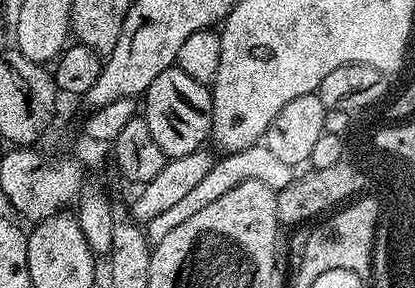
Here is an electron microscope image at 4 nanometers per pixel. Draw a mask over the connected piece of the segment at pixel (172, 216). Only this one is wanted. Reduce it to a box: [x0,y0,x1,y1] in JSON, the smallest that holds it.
[145,143,295,244]

